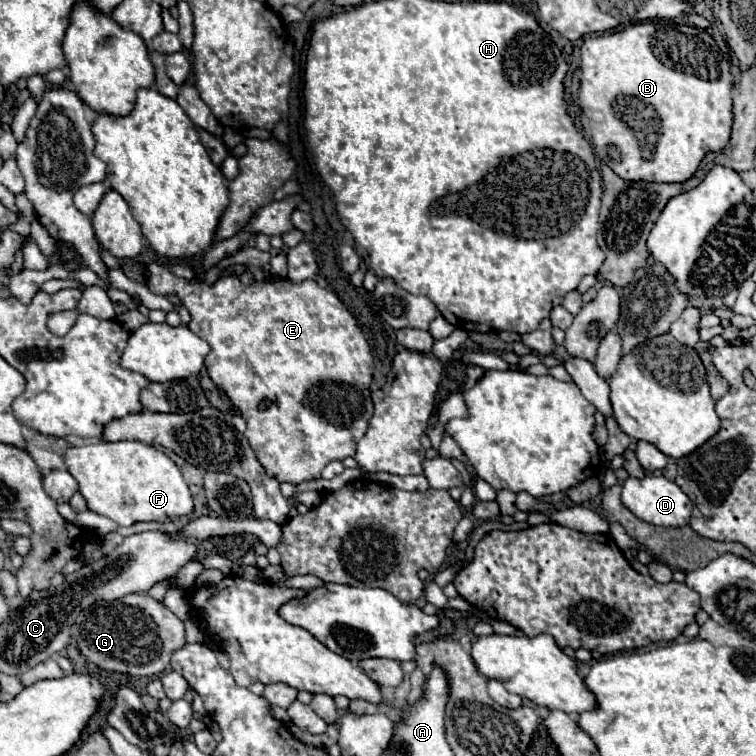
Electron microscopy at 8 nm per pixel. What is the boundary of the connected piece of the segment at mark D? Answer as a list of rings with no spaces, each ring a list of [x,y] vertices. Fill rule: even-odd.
[[[646,476],[644,480],[628,478],[622,484],[622,504],[640,520],[654,526],[686,526],[692,512],[690,498],[664,476]]]

